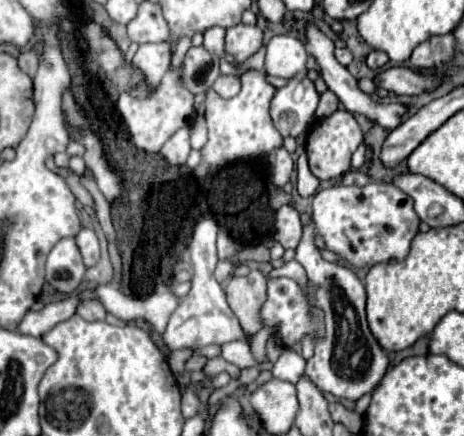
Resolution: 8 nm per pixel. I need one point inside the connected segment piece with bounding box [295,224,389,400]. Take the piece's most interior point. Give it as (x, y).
(348, 362)

